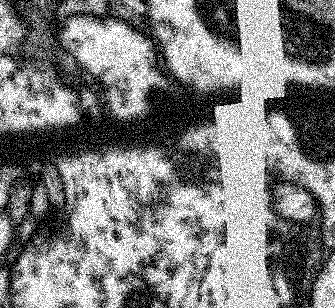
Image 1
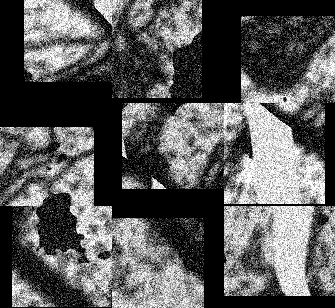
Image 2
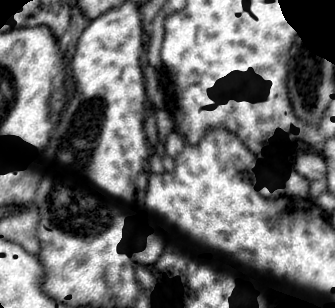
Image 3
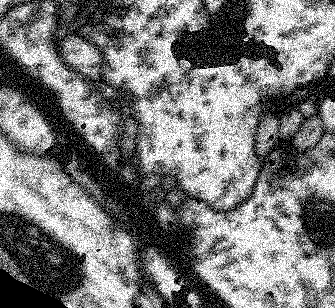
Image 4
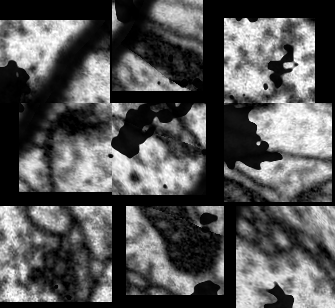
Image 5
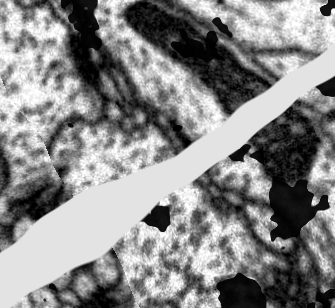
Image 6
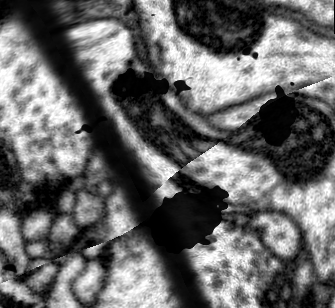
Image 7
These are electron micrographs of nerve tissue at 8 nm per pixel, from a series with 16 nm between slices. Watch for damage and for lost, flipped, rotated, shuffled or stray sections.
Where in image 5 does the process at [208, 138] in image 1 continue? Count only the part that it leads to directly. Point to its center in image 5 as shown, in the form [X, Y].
[155, 225]

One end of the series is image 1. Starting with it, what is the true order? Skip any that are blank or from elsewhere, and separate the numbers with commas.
1, 4, 5, 6, 3, 2, 7

